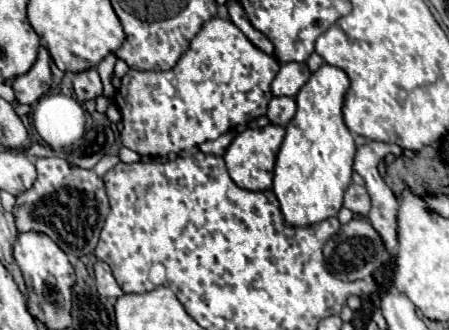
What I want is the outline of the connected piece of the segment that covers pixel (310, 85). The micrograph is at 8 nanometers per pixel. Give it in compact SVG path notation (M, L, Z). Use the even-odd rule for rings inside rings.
M323 64L297 92L297 112L287 124L287 134L277 154L273 190L281 212L291 226L311 226L335 216L343 206L343 194L351 182L355 142L343 122L343 102L349 76L331 64Z

